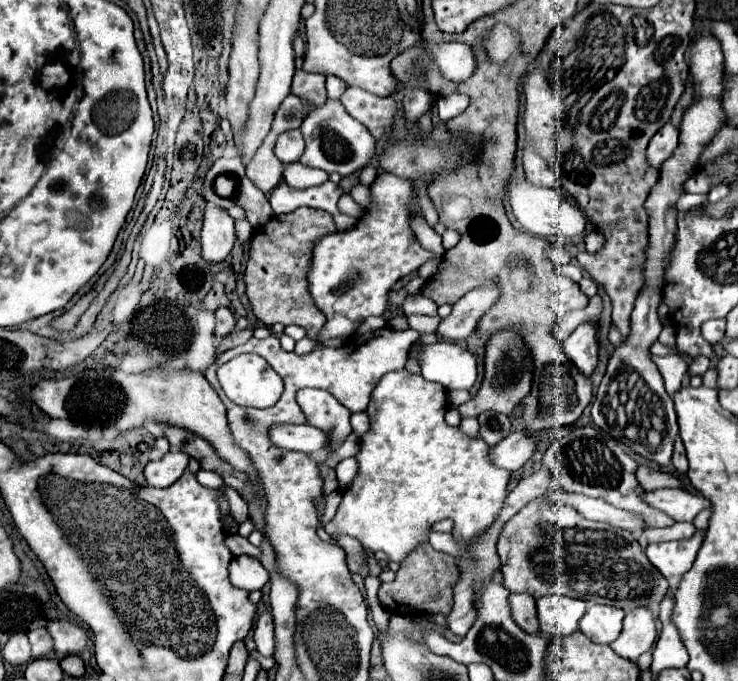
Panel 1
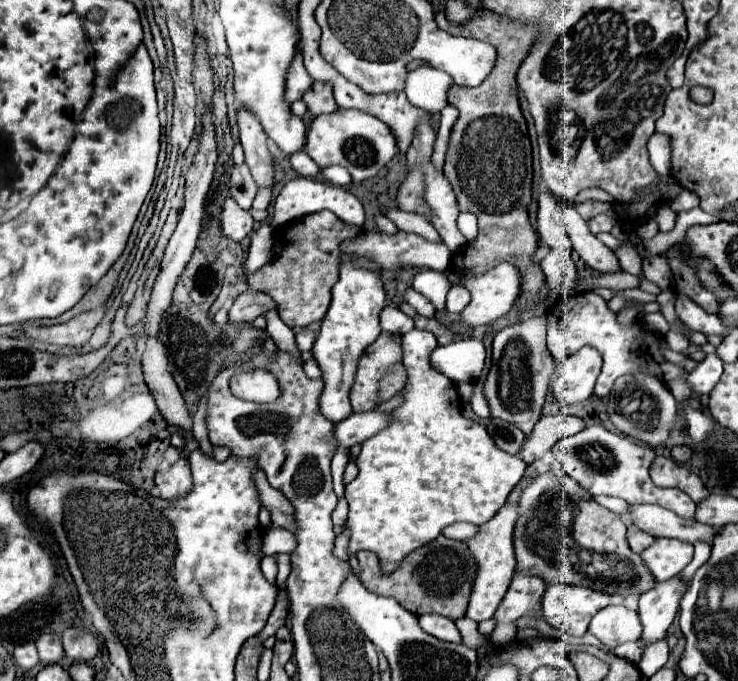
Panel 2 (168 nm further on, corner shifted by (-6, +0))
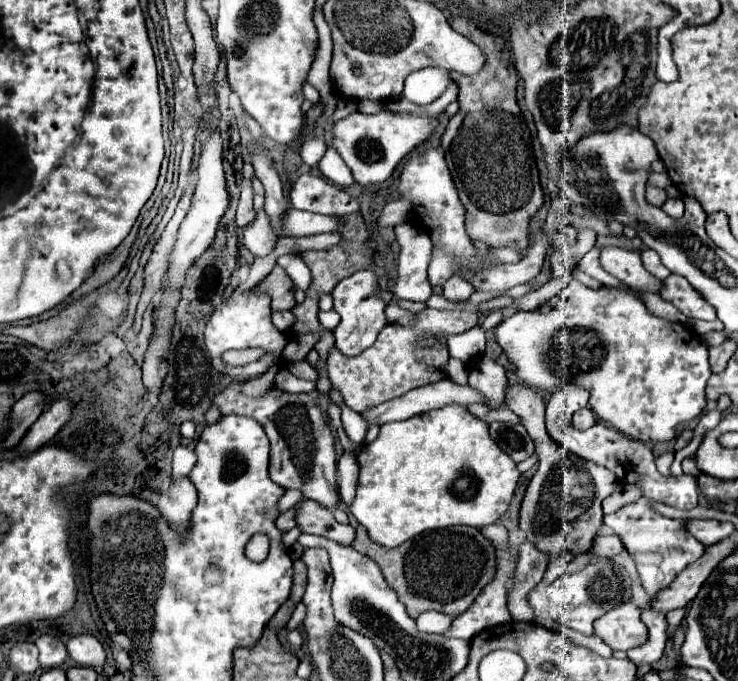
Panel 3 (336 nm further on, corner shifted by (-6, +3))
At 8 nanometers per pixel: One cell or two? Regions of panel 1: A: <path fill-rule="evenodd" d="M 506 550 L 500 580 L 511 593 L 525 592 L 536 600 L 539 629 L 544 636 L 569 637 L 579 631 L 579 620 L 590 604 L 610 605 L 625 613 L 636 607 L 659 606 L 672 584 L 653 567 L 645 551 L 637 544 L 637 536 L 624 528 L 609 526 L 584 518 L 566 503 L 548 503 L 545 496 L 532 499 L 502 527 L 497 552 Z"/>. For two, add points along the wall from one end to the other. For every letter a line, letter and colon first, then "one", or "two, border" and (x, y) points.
A: two, border (536, 598), (548, 593), (566, 594), (578, 596), (589, 604)

